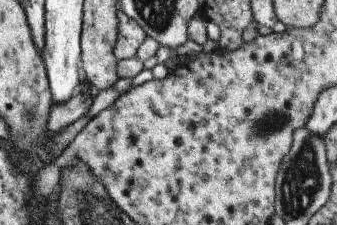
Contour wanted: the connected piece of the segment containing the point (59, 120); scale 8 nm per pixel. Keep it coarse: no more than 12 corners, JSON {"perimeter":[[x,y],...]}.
{"perimeter":[[80,92],[64,104],[53,103],[48,130],[81,120],[90,110],[89,95]]}

